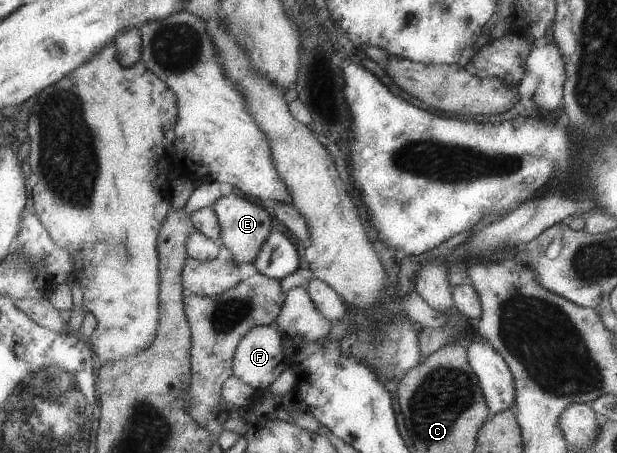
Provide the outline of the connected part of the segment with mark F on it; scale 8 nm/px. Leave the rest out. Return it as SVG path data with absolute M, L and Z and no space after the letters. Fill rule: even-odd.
M257 325L244 336L236 350L234 374L257 392L266 392L285 372L288 359L284 351L283 332L273 325Z

